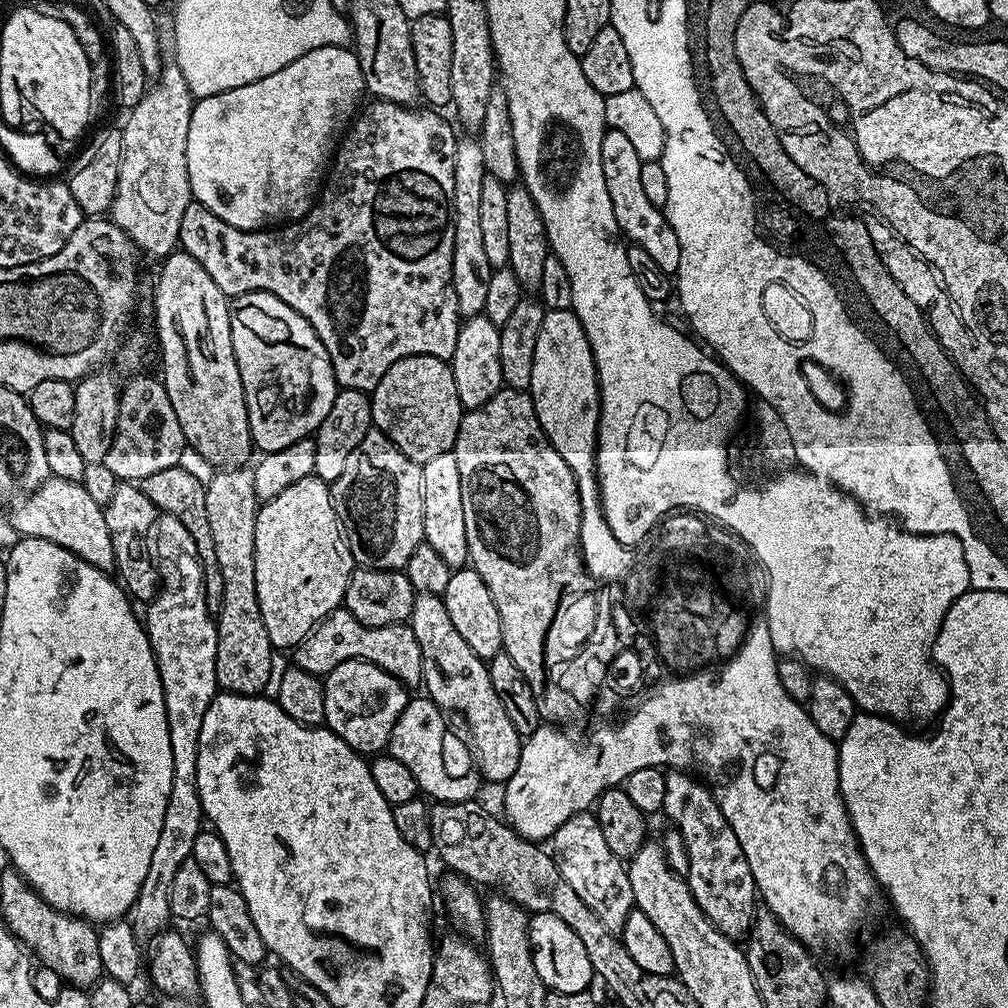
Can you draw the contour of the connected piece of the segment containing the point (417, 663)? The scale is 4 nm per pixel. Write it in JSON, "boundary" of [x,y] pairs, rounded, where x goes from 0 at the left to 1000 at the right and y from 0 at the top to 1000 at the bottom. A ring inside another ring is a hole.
{"boundary":[[[340,601],[332,603],[322,615],[317,616],[310,628],[294,640],[292,650],[293,662],[318,673],[331,665],[331,661],[339,661],[339,657],[362,655],[383,665],[402,681],[416,680],[421,674],[419,645],[415,641],[415,633],[411,633],[408,618],[359,621],[359,617],[355,617],[355,613],[351,613],[351,609],[347,609]]]}

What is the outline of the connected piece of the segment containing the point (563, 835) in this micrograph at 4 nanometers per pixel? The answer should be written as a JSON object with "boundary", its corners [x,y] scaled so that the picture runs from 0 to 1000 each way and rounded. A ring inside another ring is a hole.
{"boundary":[[[575,806],[563,813],[546,831],[546,844],[558,871],[571,884],[573,891],[597,912],[602,923],[614,928],[621,911],[630,901],[629,887],[620,856],[605,843],[588,807]]]}

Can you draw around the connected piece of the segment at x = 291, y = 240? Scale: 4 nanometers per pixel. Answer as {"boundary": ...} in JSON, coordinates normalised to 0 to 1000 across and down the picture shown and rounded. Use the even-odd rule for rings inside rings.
{"boundary":[[[370,98],[369,104],[362,106],[360,110],[354,114],[351,122],[346,126],[342,136],[337,140],[337,146],[333,149],[333,154],[325,168],[325,174],[319,184],[319,193],[316,195],[315,201],[309,206],[304,214],[298,218],[291,218],[289,222],[275,224],[269,228],[259,228],[256,230],[241,230],[232,224],[228,224],[224,220],[220,220],[220,216],[216,216],[216,212],[208,212],[208,208],[204,208],[204,204],[196,201],[189,201],[185,204],[185,212],[181,212],[181,224],[179,225],[178,245],[188,252],[188,256],[192,256],[192,260],[196,260],[196,264],[200,264],[200,268],[204,268],[204,272],[208,272],[208,276],[212,276],[216,288],[220,288],[222,293],[227,296],[233,296],[244,292],[245,290],[267,290],[276,296],[280,296],[280,300],[284,300],[284,304],[288,304],[288,308],[292,308],[296,312],[300,312],[300,315],[304,315],[304,319],[308,319],[308,323],[315,331],[315,335],[319,339],[319,343],[323,343],[325,354],[329,360],[329,366],[333,372],[333,380],[337,385],[356,385],[359,389],[368,390],[370,385],[375,383],[375,379],[379,375],[379,371],[383,371],[383,367],[387,367],[387,363],[391,363],[391,359],[395,359],[404,353],[430,353],[436,357],[447,358],[450,351],[450,339],[454,339],[454,327],[458,320],[458,314],[454,308],[452,294],[446,289],[448,280],[448,235],[442,229],[446,222],[446,211],[448,209],[448,193],[450,192],[450,149],[452,148],[452,140],[454,131],[451,131],[442,120],[439,119],[438,112],[433,109],[421,109],[425,111],[412,111],[414,108],[409,105],[400,103],[392,103],[386,99]]]}

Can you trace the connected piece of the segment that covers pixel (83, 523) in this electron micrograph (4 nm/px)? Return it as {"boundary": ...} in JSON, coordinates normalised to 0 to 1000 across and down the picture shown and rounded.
{"boundary":[[[50,474],[41,484],[27,489],[20,498],[21,500],[13,508],[7,509],[7,514],[20,528],[21,533],[33,532],[42,534],[45,540],[56,540],[64,548],[72,548],[76,556],[89,558],[91,563],[107,565],[106,563],[110,564],[114,561],[113,542],[109,538],[109,526],[105,522],[102,503],[97,498],[93,498],[93,494],[89,494],[89,490],[85,490],[82,479]]]}

